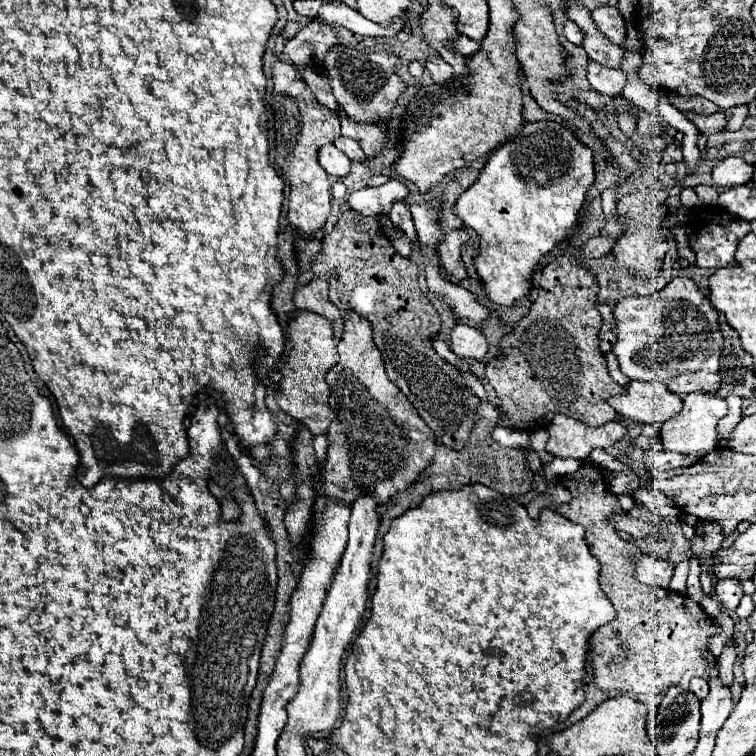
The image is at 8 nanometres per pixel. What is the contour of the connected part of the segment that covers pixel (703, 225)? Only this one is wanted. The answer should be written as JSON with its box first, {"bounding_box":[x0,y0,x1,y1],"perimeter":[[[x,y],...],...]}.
{"bounding_box":[689,205,749,269],"perimeter":[[[717,205],[695,207],[695,209],[691,209],[689,217],[695,217],[695,219],[691,219],[691,227],[693,227],[693,235],[695,235],[691,249],[697,255],[697,265],[715,267],[715,269],[737,265],[737,261],[735,261],[737,241],[741,241],[741,237],[745,233],[749,233],[749,221],[745,221],[741,217],[733,217],[731,213],[725,213],[725,209],[721,209]]]}

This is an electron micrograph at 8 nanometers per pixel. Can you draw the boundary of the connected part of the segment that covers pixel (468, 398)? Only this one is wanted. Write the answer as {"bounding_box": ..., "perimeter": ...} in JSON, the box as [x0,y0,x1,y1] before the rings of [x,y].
{"bounding_box":[313,209,479,449],"perimeter":[[[351,209],[339,217],[313,261],[315,277],[327,277],[329,271],[339,273],[339,277],[329,279],[331,303],[343,313],[353,311],[371,321],[373,341],[385,361],[387,377],[407,395],[435,433],[439,445],[463,449],[477,421],[479,397],[465,385],[461,373],[441,359],[431,345],[441,329],[441,321],[417,283],[417,265],[395,251],[377,217],[361,217],[361,213]]]}

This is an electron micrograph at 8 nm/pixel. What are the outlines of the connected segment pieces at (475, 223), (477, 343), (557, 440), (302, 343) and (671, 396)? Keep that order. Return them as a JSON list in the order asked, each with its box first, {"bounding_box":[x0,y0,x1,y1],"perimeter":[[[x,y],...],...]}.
[{"bounding_box":[453,121,593,307],"perimeter":[[[555,121],[525,123],[523,133],[509,139],[489,155],[479,179],[457,199],[453,207],[455,215],[465,225],[473,227],[481,237],[475,269],[489,301],[503,307],[513,307],[529,293],[531,279],[541,257],[547,255],[559,241],[563,241],[567,231],[577,223],[577,213],[585,203],[585,193],[593,181],[593,151],[581,145],[569,127]]]},{"bounding_box":[451,325,487,361],"perimeter":[[[455,325],[451,331],[451,351],[459,357],[481,361],[487,353],[487,339],[469,325]]]},{"bounding_box":[547,415,627,459],"perimeter":[[[555,415],[549,425],[547,453],[561,459],[587,459],[593,449],[609,449],[627,429],[619,421],[609,421],[601,427],[589,427],[569,415]]]},{"bounding_box":[277,311,339,435],"perimeter":[[[295,311],[289,323],[289,341],[293,343],[287,363],[281,367],[281,391],[277,393],[279,407],[295,421],[305,425],[313,435],[325,435],[335,413],[329,407],[329,385],[325,381],[327,371],[337,365],[339,353],[333,339],[331,323],[311,311]]]},{"bounding_box":[607,381,682,427],"perimeter":[[[631,381],[625,395],[615,395],[607,401],[623,419],[661,427],[682,409],[682,399],[667,389],[661,381]]]}]

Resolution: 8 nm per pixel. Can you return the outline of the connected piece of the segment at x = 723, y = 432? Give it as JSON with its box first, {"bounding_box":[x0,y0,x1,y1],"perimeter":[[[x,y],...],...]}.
{"bounding_box":[717,413,741,441],"perimeter":[[[729,413],[729,417],[723,417],[717,423],[717,441],[729,441],[729,437],[733,437],[733,429],[739,425],[741,421],[741,413]]]}

